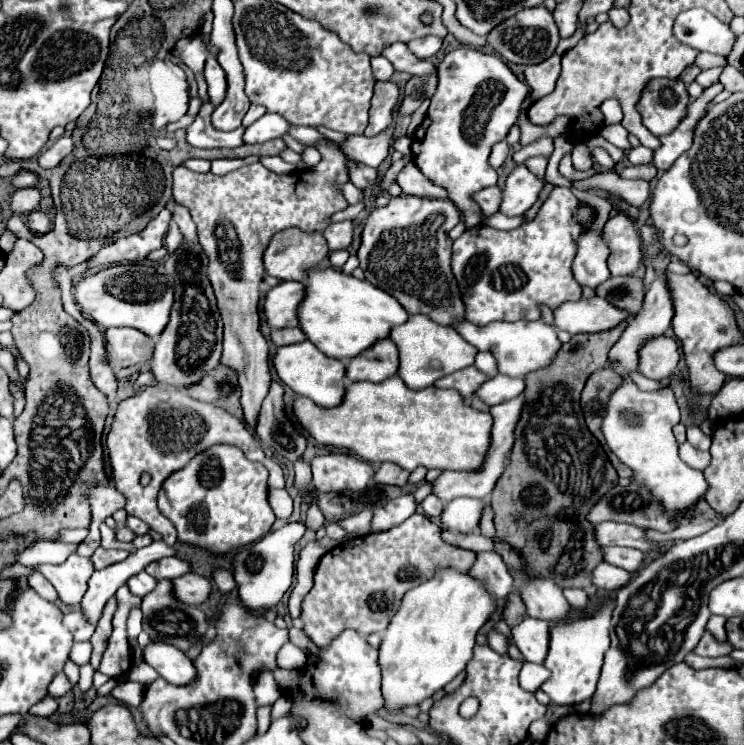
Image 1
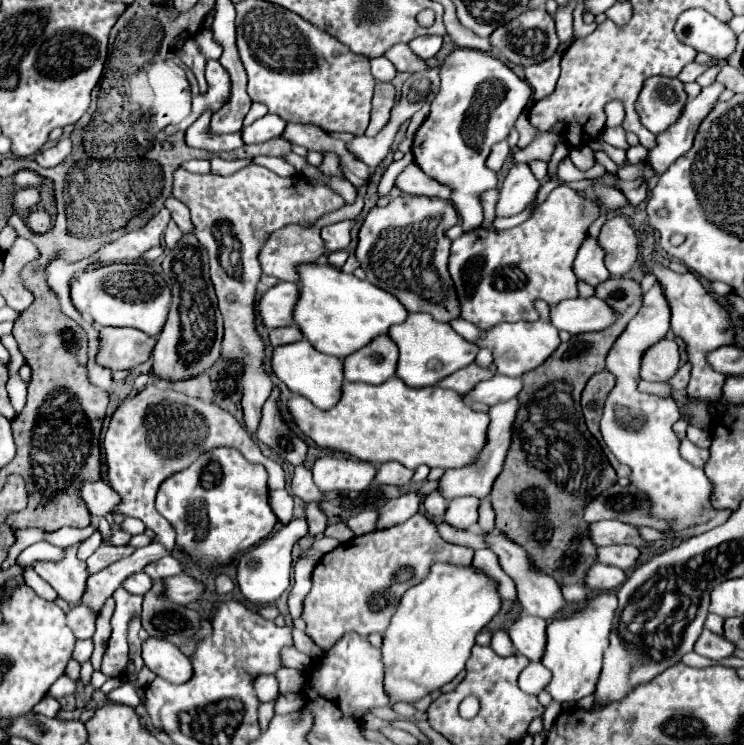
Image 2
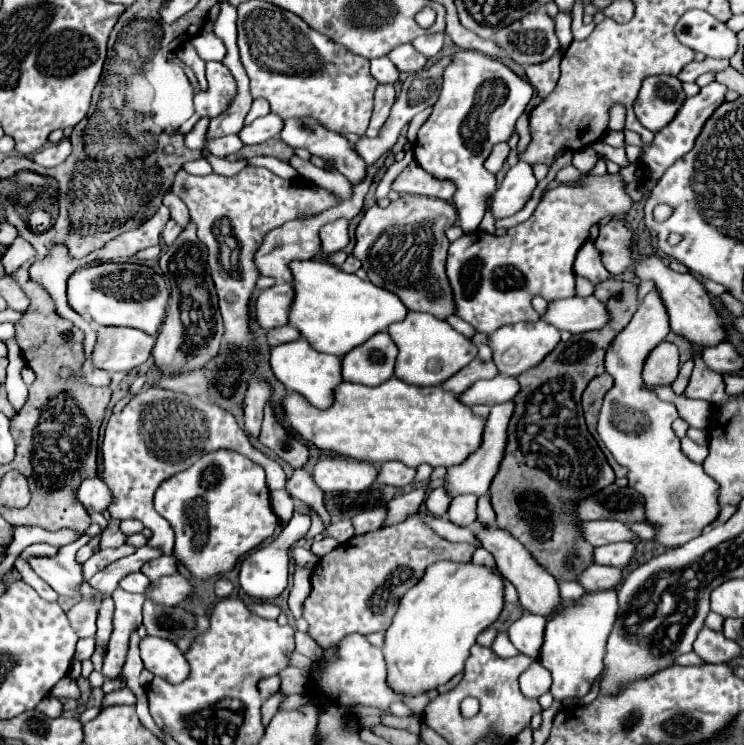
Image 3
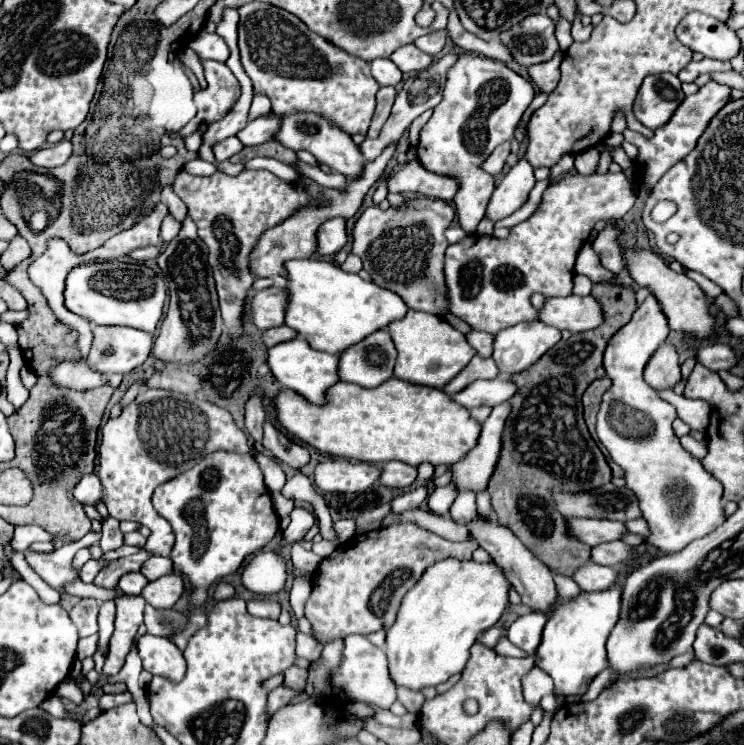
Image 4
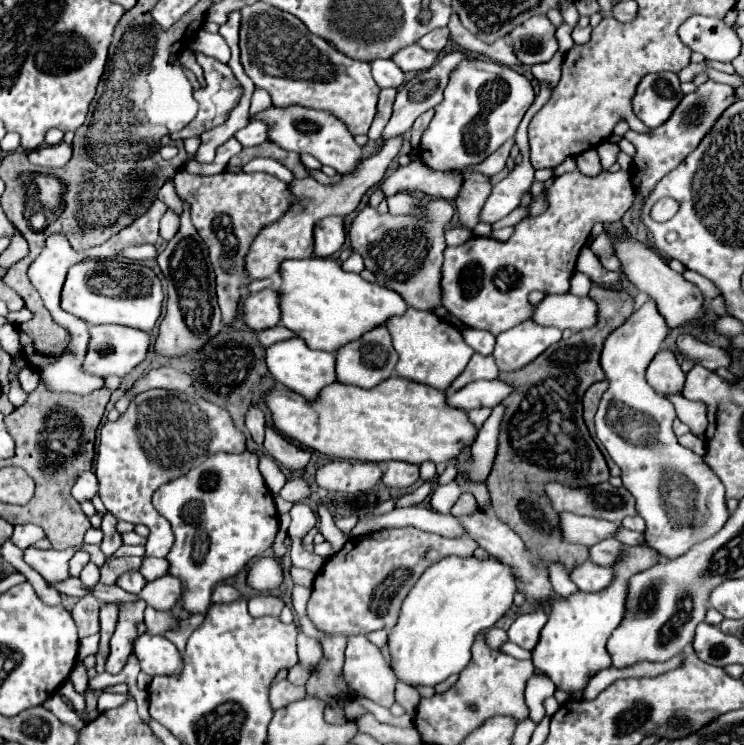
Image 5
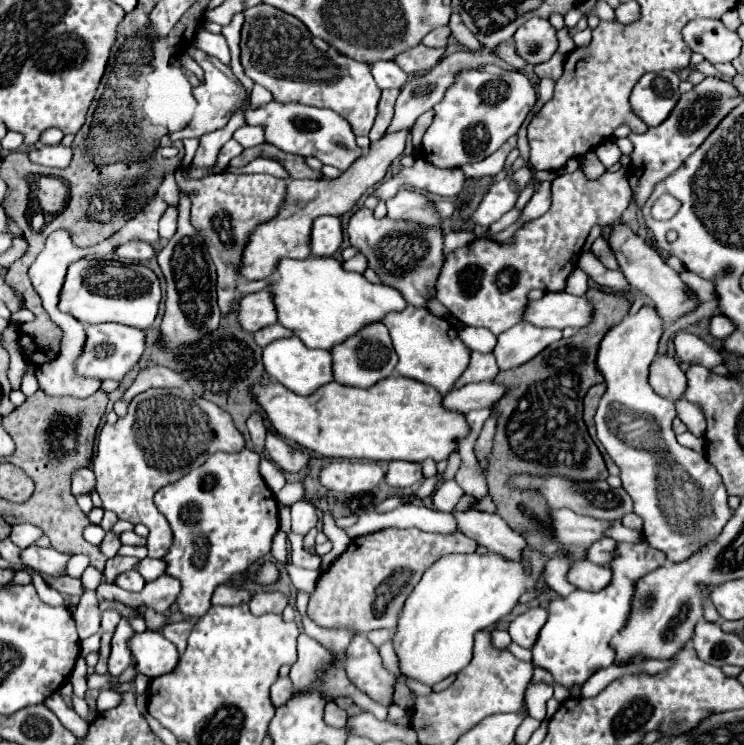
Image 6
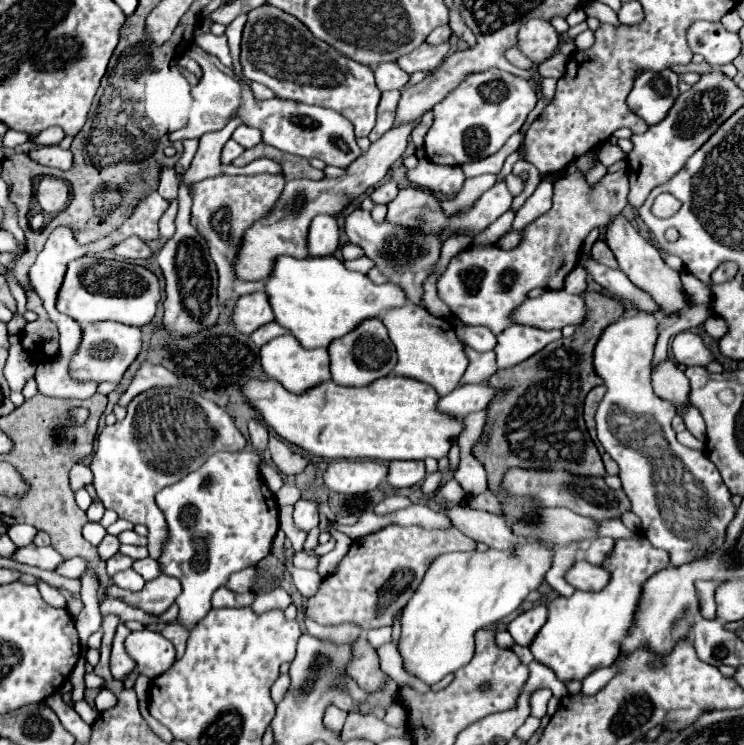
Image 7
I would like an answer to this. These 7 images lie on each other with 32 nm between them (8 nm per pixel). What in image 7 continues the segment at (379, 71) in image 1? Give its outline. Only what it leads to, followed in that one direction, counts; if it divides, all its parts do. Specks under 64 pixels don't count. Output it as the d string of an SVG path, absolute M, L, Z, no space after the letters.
M392 62L392 64L378 64L372 72L374 72L376 84L378 84L378 88L382 92L384 90L400 90L410 80L410 76L396 62Z

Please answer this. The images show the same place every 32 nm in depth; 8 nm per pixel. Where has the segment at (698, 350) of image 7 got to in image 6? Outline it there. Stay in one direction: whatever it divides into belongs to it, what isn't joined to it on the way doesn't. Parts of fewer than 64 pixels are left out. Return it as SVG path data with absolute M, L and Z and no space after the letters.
M678 332L676 340L674 340L674 346L676 346L676 356L682 360L682 362L688 362L688 364L702 364L704 368L714 368L718 364L724 364L724 356L722 356L722 350L716 350L712 346L708 346L706 342L702 342L698 336L694 334L688 334L688 332Z

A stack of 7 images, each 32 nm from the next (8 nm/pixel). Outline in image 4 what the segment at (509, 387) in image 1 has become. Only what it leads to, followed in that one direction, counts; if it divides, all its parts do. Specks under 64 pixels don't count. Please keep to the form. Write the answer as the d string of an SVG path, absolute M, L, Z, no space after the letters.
M496 376L494 380L476 380L466 390L454 394L452 398L464 408L474 408L482 404L492 408L496 404L510 400L514 394L516 394L516 384L512 384L510 378Z

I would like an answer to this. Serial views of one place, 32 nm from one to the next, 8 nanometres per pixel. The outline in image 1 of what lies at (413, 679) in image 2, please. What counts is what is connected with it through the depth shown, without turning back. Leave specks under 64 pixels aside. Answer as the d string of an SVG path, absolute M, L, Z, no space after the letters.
M440 568L436 576L418 588L412 588L404 598L390 620L382 636L382 644L378 648L378 664L382 668L382 696L384 696L384 710L398 714L406 706L418 706L422 700L430 698L434 692L442 690L450 680L454 680L472 658L472 648L476 642L478 630L490 618L496 608L496 600L488 594L482 582L474 580L470 574L462 574L454 568Z

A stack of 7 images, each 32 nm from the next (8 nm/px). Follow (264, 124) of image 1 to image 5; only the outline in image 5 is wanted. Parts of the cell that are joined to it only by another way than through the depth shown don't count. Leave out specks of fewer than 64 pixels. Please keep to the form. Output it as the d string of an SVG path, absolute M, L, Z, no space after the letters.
M252 120L246 128L242 128L242 130L236 132L236 140L242 146L258 146L258 144L262 144L262 142L268 140L268 130L270 130L268 122Z

